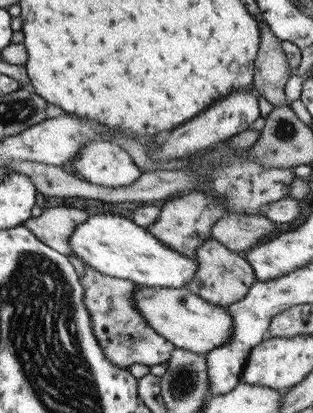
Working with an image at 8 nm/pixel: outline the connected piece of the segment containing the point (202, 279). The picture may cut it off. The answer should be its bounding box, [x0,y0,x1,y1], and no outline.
[186,239,256,308]

